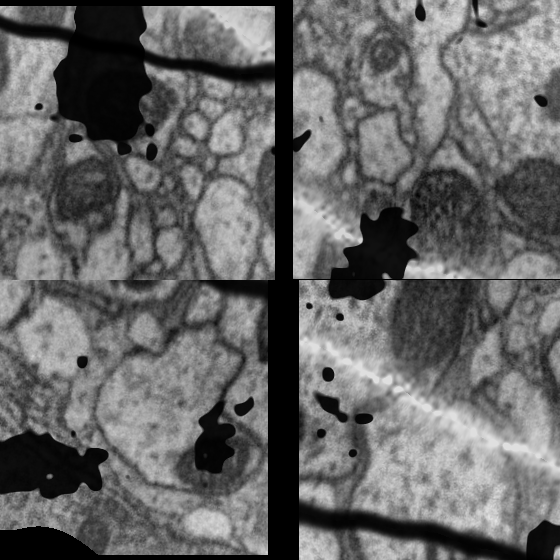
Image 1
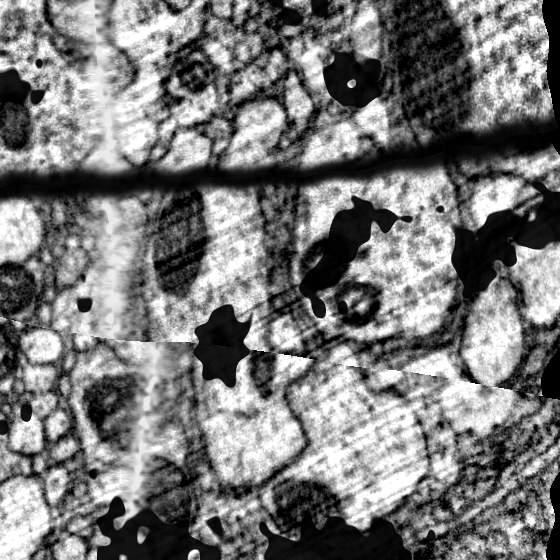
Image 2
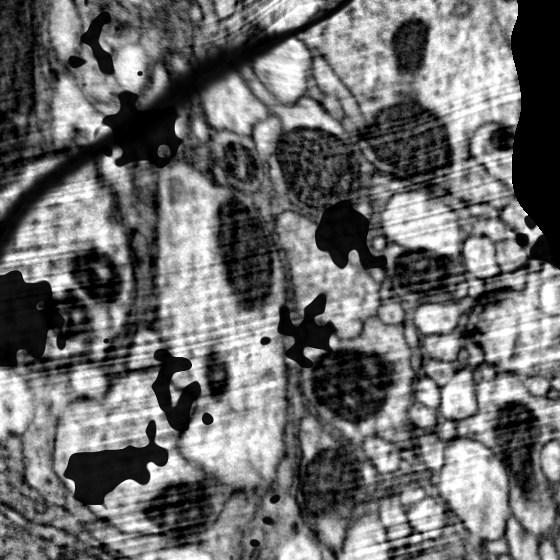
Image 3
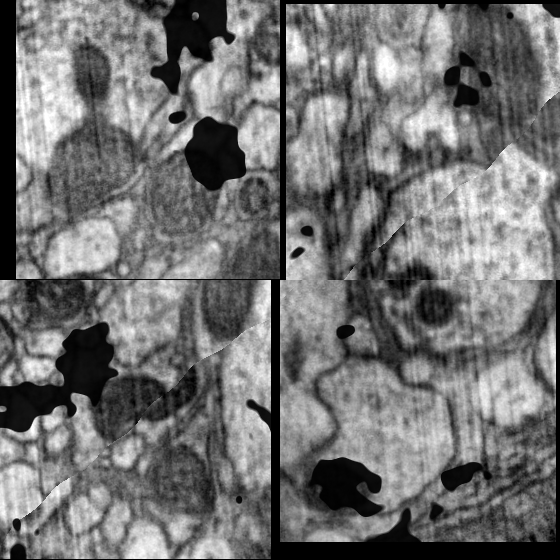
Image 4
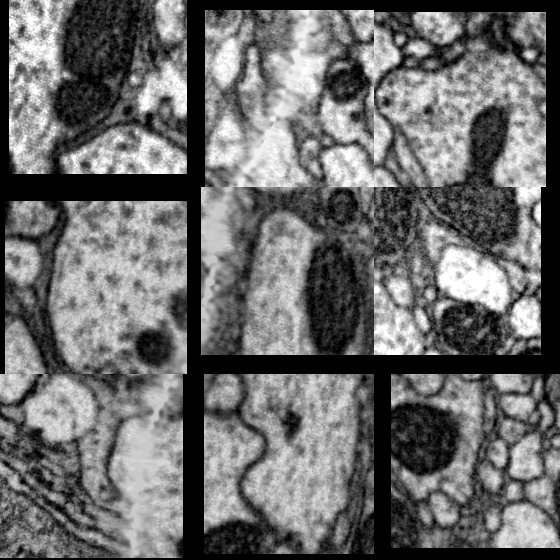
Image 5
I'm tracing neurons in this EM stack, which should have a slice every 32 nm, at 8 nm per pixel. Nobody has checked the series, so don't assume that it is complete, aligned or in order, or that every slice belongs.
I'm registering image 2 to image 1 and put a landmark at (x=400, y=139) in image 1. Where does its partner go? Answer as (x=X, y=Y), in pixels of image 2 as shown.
(x=167, y=154)

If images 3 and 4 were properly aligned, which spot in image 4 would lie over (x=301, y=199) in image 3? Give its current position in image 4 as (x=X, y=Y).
(x=199, y=225)

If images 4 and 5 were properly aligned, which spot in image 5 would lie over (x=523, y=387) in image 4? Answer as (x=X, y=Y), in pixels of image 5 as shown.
(x=46, y=400)

